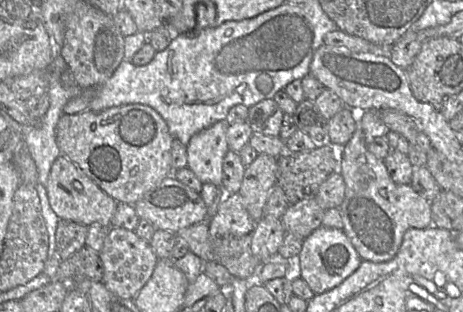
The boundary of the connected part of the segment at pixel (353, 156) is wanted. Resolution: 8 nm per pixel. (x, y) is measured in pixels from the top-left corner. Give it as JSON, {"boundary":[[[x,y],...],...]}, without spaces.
{"boundary":[[[358,120],[357,128],[350,141],[338,148],[338,172],[336,173],[342,175],[346,187],[344,200],[337,208],[343,223],[342,230],[362,260],[375,263],[389,261],[399,251],[404,234],[408,229],[425,229],[432,225],[431,203],[409,184],[397,184],[391,179],[383,160],[367,150],[366,139],[358,125]]]}

